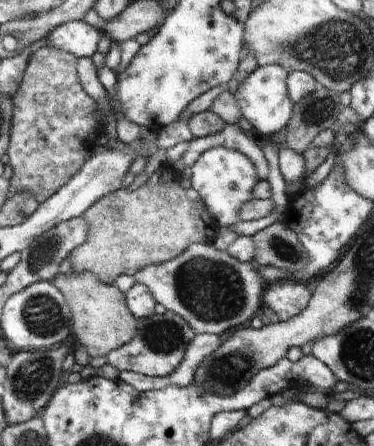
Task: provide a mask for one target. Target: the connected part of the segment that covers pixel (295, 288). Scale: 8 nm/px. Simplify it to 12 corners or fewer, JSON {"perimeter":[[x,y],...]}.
{"perimeter":[[274,282],[265,306],[278,321],[299,316],[312,300],[304,283]]}

